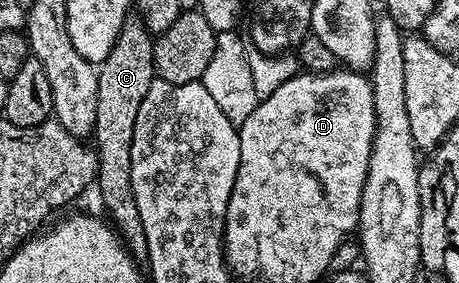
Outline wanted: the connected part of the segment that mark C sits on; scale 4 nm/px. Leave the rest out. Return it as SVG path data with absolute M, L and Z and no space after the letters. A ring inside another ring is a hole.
M139 17L124 20L114 41L114 49L110 49L103 63L99 64L96 76L98 105L94 150L99 167L94 187L95 190L100 190L100 203L105 211L103 214L110 220L111 226L116 228L117 235L132 258L144 261L148 257L146 229L142 229L138 201L134 201L134 185L130 177L130 145L134 141L134 121L138 121L138 109L142 106L142 100L146 98L153 79L157 78L157 73L154 65L154 36Z

